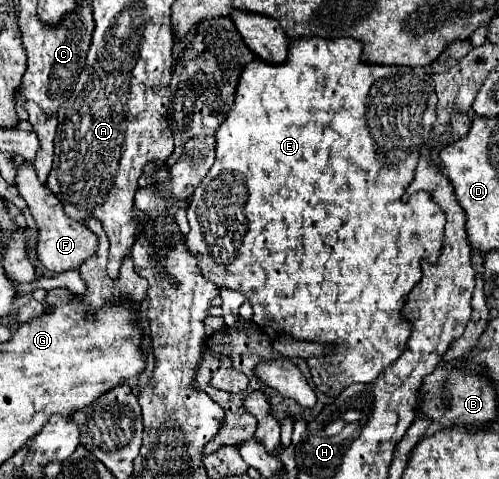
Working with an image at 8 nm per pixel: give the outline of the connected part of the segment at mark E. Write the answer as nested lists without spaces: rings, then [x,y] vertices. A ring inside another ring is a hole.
[[[301,38],[289,44],[289,56],[283,64],[265,64],[255,58],[245,66],[237,92],[233,110],[227,114],[225,124],[219,126],[217,138],[217,156],[215,164],[195,190],[191,198],[191,206],[187,210],[187,220],[191,232],[185,238],[187,248],[199,256],[201,274],[213,280],[219,288],[237,290],[247,296],[253,306],[253,322],[263,328],[273,328],[279,334],[289,334],[295,340],[305,342],[323,342],[331,346],[329,356],[311,358],[313,364],[307,364],[311,370],[313,384],[323,392],[337,396],[337,390],[353,382],[373,382],[387,366],[391,366],[403,352],[405,342],[411,334],[409,322],[401,320],[401,310],[407,302],[409,292],[421,282],[423,270],[421,260],[437,262],[441,254],[443,226],[445,214],[437,204],[433,204],[427,192],[417,192],[409,198],[409,202],[401,202],[413,172],[419,162],[421,148],[429,142],[431,130],[435,126],[435,106],[437,96],[433,88],[433,78],[423,68],[407,68],[407,66],[371,66],[359,60],[361,42],[353,38],[339,40],[323,40],[323,38]],[[241,214],[247,220],[247,228],[241,228]]]

